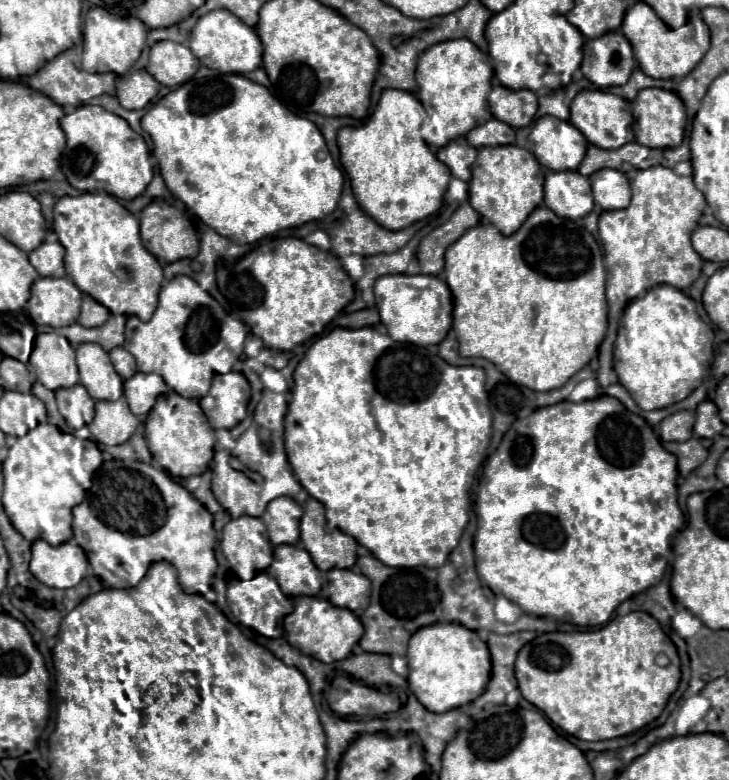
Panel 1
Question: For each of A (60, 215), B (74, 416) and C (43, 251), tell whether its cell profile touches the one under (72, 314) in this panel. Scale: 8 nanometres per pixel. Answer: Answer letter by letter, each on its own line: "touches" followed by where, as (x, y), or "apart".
A: touches (74, 282)
B: apart
C: touches (52, 276)

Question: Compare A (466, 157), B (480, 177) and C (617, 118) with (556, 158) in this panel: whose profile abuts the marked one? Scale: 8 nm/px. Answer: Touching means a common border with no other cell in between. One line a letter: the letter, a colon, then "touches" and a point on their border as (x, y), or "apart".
A: apart
B: touches (535, 157)
C: touches (579, 131)

